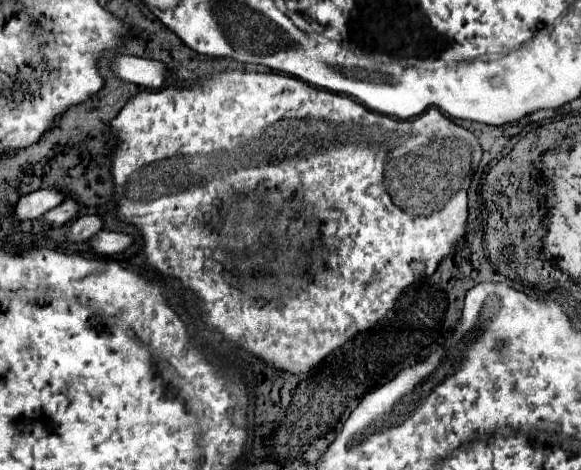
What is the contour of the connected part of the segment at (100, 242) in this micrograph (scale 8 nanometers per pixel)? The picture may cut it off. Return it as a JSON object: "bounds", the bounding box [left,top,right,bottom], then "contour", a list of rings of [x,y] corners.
{"bounds":[88,231,132,255],"contour":[[[98,231],[98,235],[88,239],[92,249],[100,255],[114,255],[118,251],[124,251],[128,245],[132,245],[132,237],[124,233],[112,233],[112,231]]]}

